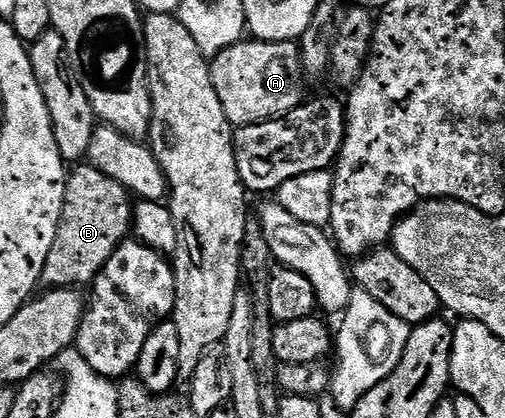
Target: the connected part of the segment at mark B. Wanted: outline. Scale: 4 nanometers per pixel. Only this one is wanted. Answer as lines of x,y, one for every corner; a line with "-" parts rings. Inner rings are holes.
84,162
72,169
66,176
68,185
64,191
58,234
54,246
50,246
50,254
46,254
46,266
42,266
40,275
40,284
48,290
91,285
102,266
110,262
110,254
114,254
132,232
134,200
128,189
102,174
93,164

